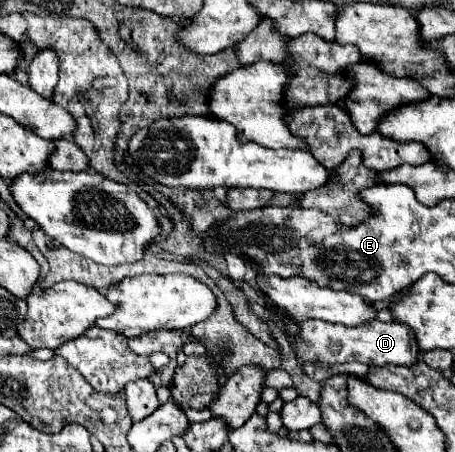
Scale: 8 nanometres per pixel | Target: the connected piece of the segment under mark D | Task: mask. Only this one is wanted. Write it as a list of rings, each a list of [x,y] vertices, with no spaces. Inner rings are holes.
[[[303,319],[297,323],[299,323],[299,335],[291,341],[291,345],[295,349],[295,355],[307,363],[335,365],[335,363],[359,361],[369,367],[381,367],[381,365],[411,367],[419,361],[421,355],[421,349],[415,337],[411,335],[411,327],[403,323],[381,323],[377,319],[373,319],[369,325],[363,327],[345,327],[319,319]]]

